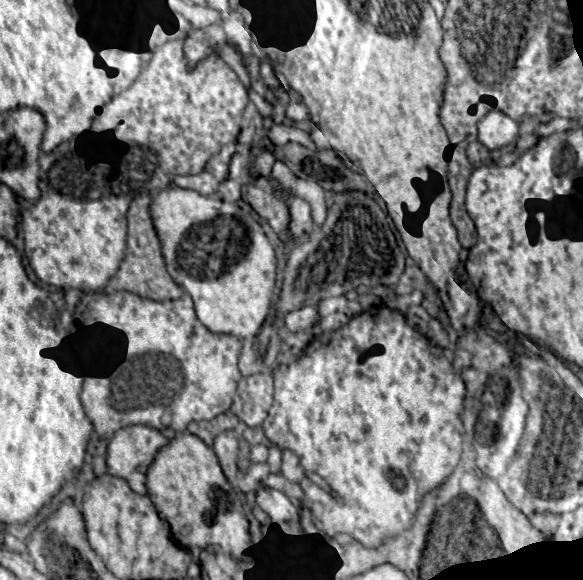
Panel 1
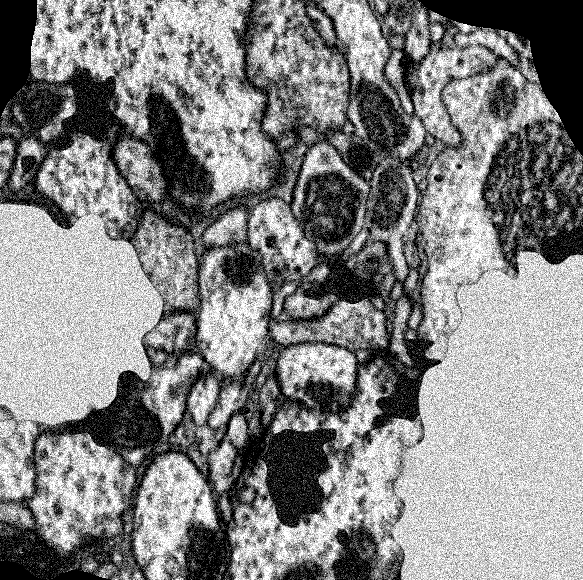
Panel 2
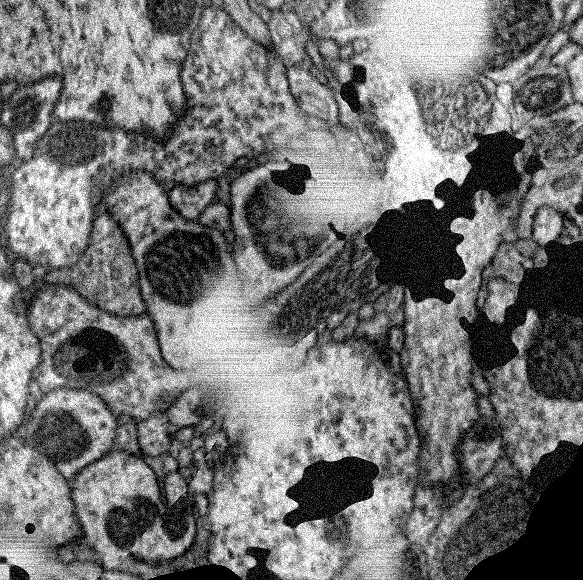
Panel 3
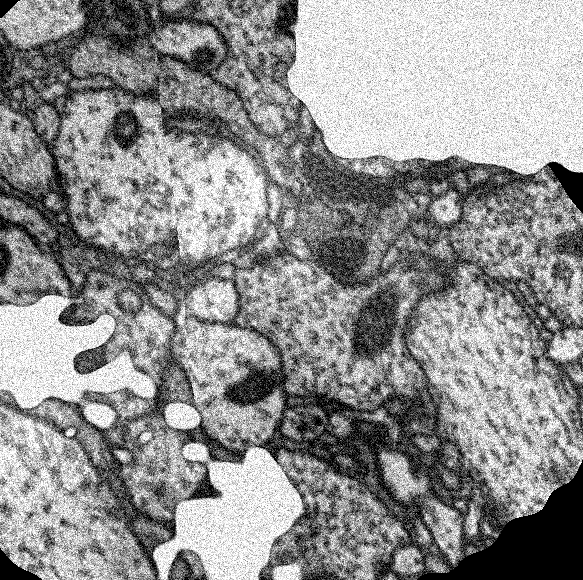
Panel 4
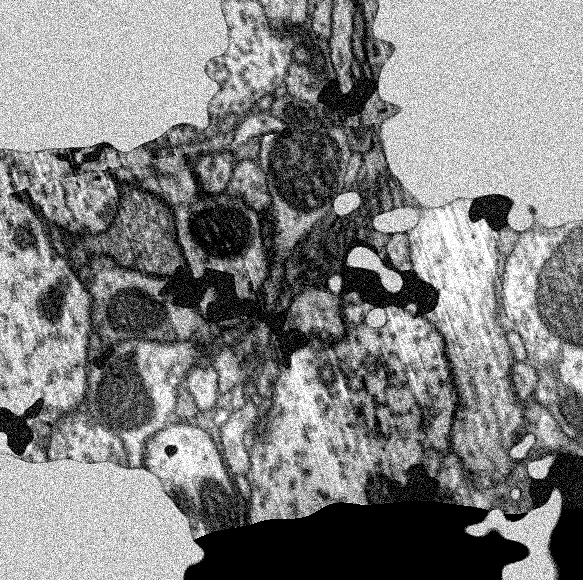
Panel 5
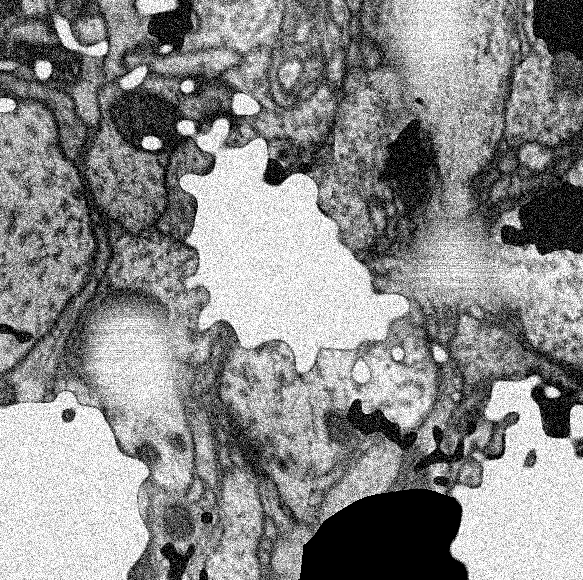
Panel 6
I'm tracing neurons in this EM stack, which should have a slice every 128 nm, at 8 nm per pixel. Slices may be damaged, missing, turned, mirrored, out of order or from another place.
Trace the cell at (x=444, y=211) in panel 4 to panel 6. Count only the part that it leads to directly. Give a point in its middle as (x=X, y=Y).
(x=537, y=157)

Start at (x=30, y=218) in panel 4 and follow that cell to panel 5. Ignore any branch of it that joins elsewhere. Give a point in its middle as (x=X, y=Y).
(x=203, y=383)

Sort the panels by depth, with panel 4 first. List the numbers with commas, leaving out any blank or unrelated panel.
4, 6, 1, 3, 5, 2

